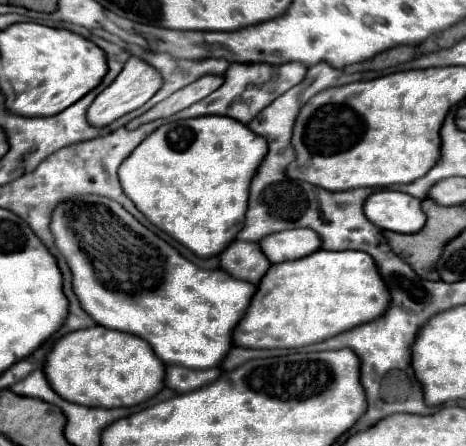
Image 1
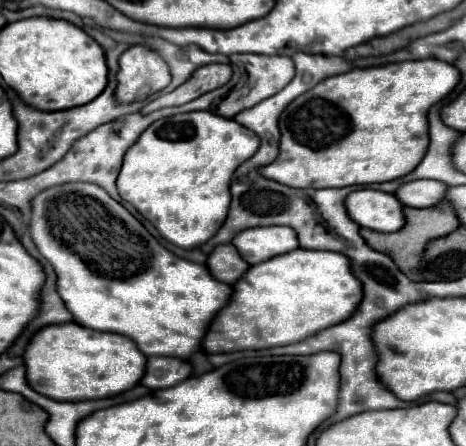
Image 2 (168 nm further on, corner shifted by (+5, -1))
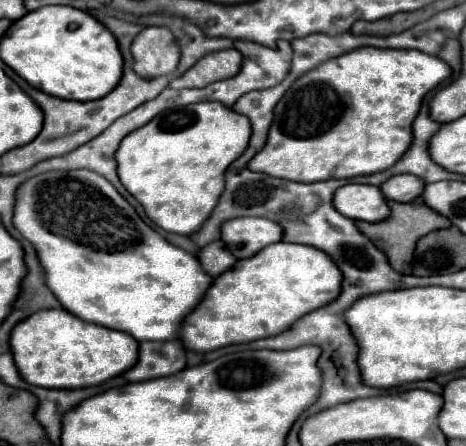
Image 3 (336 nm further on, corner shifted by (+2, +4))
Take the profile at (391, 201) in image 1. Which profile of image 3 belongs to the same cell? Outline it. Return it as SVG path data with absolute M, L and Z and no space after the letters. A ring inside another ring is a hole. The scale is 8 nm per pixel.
M343 185L333 195L333 205L339 213L361 221L381 221L389 215L389 207L373 185Z

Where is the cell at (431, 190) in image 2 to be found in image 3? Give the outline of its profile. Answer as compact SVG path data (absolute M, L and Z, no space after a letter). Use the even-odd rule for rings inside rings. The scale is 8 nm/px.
M393 175L391 179L387 179L379 189L385 195L385 199L393 199L393 201L413 201L421 195L425 183L417 181L417 177L409 177L409 175Z

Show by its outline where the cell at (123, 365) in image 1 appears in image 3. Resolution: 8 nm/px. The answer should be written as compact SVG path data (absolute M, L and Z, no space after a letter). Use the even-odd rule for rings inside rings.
M43 309L21 323L9 335L11 353L21 379L47 389L79 389L99 385L121 375L137 363L137 341L127 333L81 321L65 309Z

